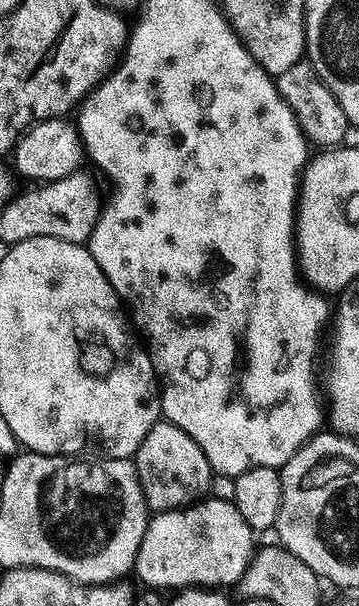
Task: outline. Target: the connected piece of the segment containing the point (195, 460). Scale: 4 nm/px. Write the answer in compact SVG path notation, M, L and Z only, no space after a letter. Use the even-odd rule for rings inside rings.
M172 423L154 424L152 430L148 430L144 442L140 442L132 463L138 472L138 481L151 513L185 508L187 504L193 504L209 493L212 469L208 458L204 458L204 450L200 450L200 446L196 446L196 442L192 442L184 430Z

